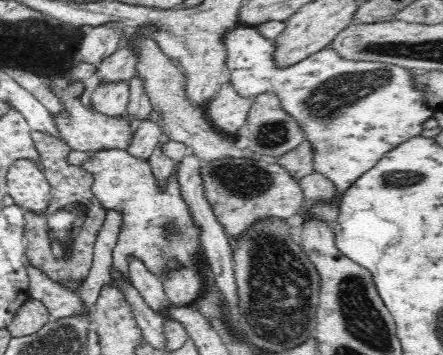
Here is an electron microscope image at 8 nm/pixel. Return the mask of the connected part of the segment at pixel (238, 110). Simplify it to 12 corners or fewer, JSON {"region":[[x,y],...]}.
{"region":[[227,80],[206,106],[224,134],[237,137],[254,97]]}

